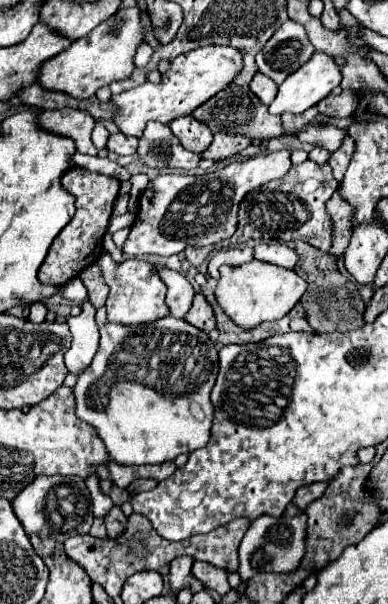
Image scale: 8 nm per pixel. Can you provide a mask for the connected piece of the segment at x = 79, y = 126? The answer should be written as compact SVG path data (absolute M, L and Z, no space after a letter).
M71 107L49 109L39 115L39 125L47 131L55 131L57 135L73 137L79 153L97 155L97 149L91 141L91 131L93 131L95 121L89 111L71 109Z

